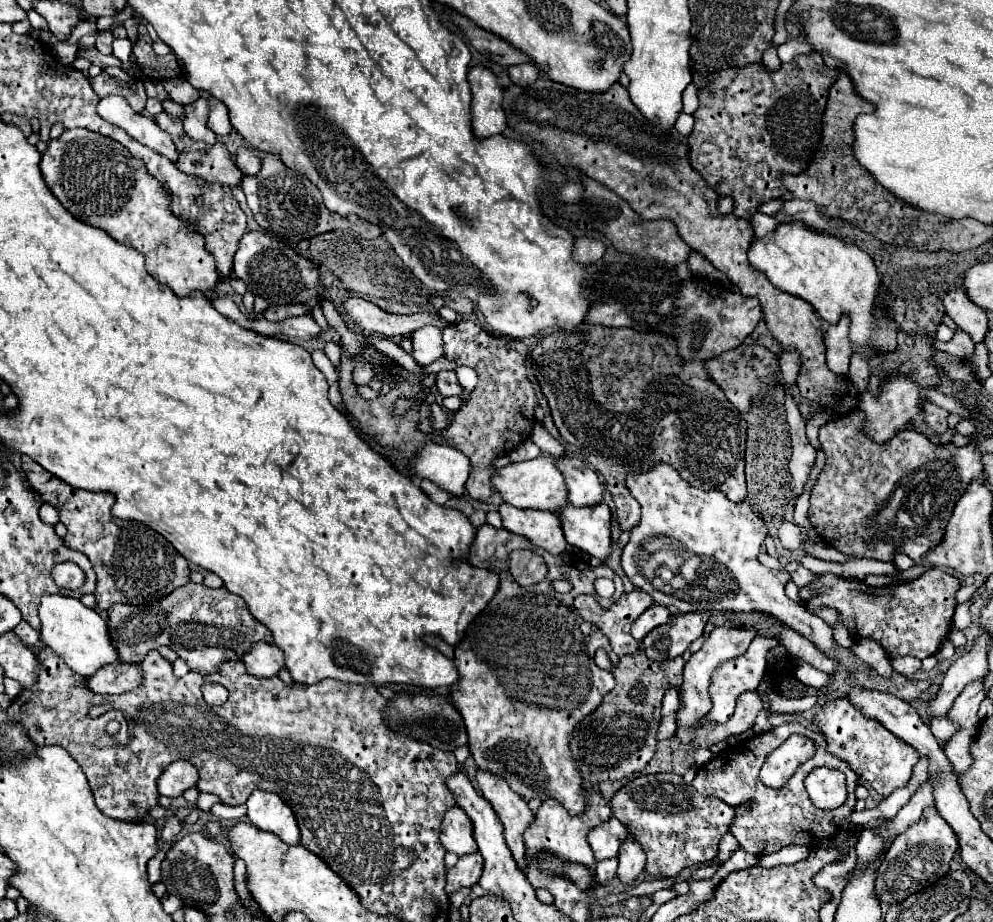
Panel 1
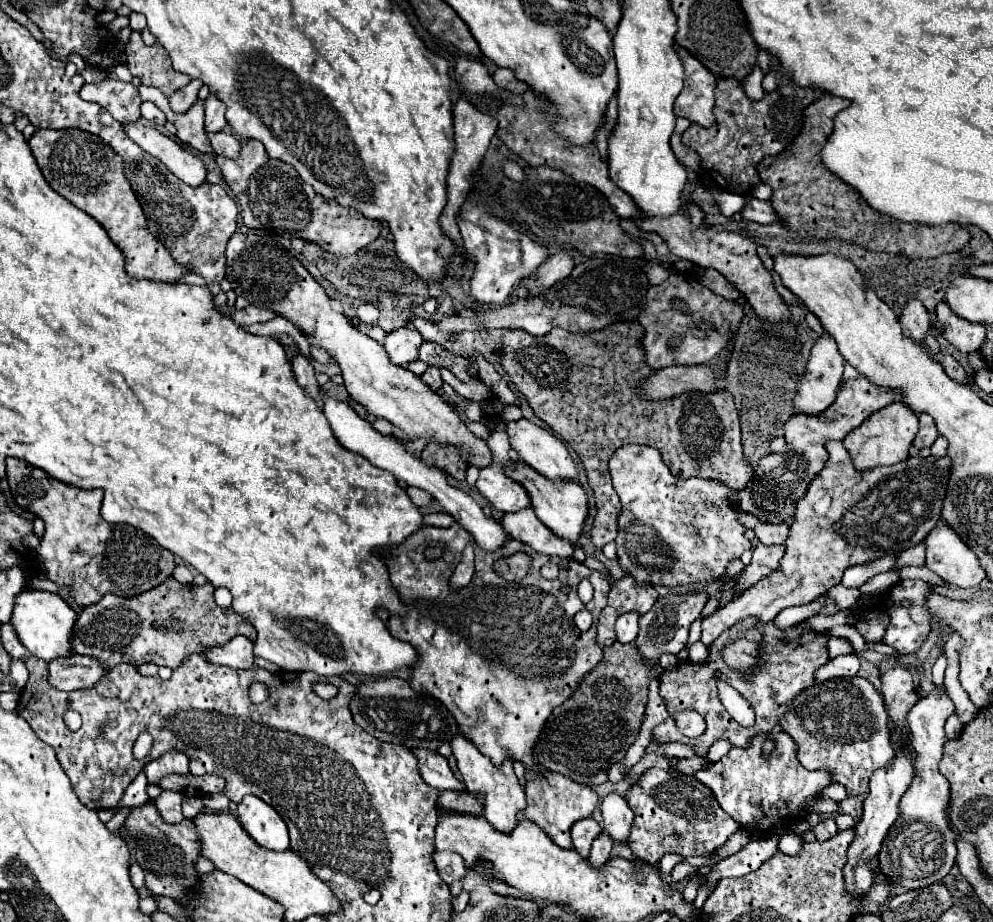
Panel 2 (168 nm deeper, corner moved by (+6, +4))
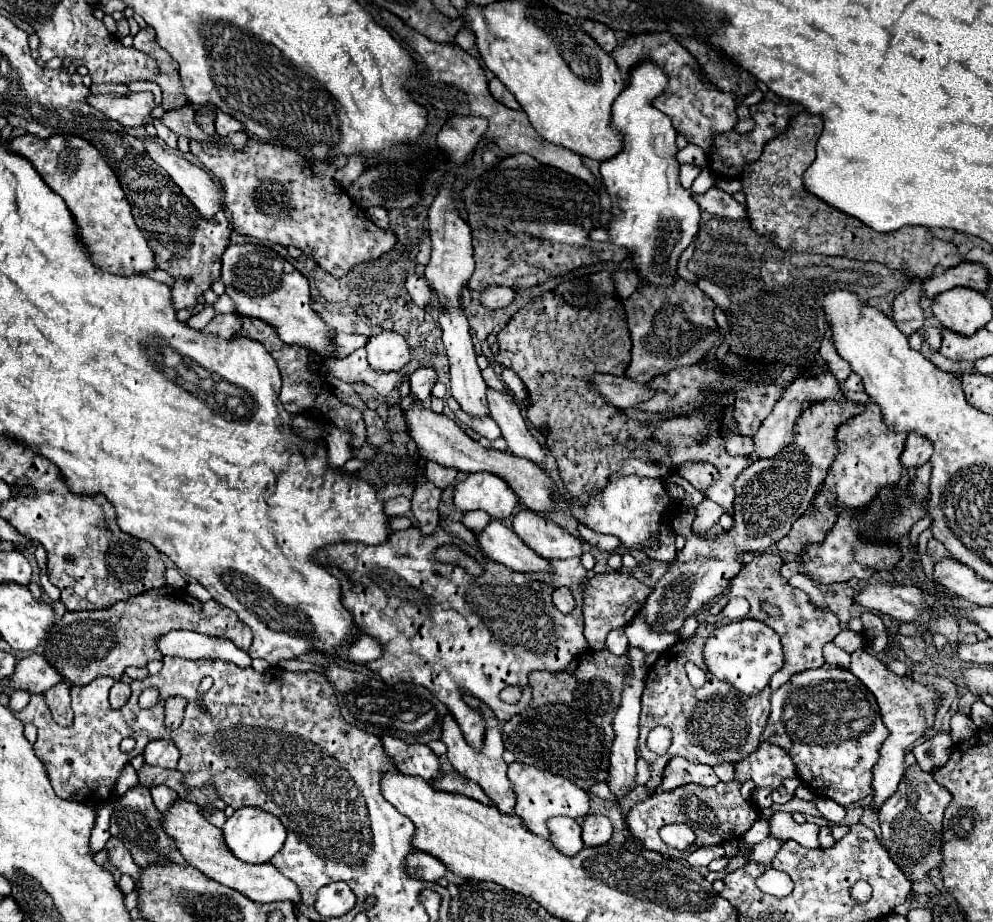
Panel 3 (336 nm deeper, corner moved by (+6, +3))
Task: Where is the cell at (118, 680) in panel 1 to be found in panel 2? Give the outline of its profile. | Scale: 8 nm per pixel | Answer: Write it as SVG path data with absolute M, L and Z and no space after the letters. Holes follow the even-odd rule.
M71 655L71 657L57 657L55 661L49 661L47 671L49 671L47 679L55 689L77 691L77 689L93 687L107 669L101 667L99 661L93 657Z

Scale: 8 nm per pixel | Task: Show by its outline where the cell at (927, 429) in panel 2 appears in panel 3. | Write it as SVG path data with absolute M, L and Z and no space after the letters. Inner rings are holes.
M909 432L905 450L901 454L901 462L905 468L921 466L931 458L931 452L933 452L933 444L929 442L929 438L921 436L919 432Z

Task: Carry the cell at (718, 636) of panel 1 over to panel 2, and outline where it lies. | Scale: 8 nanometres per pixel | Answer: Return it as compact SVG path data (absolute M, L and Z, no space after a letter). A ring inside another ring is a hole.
M829 441L827 451L829 459L823 471L809 485L805 497L797 501L797 517L791 523L779 567L743 591L739 599L701 619L701 643L707 647L743 617L753 615L767 623L787 607L815 601L827 589L841 583L847 567L865 565L915 547L941 521L939 513L951 467L949 457L909 457L891 467L875 467L859 473L841 441ZM919 501L923 501L923 511L917 507Z

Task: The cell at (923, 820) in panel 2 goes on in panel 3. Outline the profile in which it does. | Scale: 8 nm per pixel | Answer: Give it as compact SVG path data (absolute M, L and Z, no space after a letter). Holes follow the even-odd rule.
M915 762L905 770L903 784L879 810L883 830L883 846L907 878L921 882L929 872L939 870L943 864L943 812L951 802L951 792L939 786L933 776Z

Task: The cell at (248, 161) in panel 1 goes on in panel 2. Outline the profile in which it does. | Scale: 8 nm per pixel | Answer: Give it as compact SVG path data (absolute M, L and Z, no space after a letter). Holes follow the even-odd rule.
M219 131L219 133L207 133L207 139L209 139L209 143L211 143L211 147L217 155L231 157L231 159L239 155L241 147L239 147L239 141L233 135Z

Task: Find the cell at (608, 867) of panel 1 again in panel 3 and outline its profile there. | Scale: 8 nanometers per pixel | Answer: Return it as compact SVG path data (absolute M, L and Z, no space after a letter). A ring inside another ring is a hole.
M589 814L583 822L583 842L585 846L601 846L611 838L611 822L601 814Z

